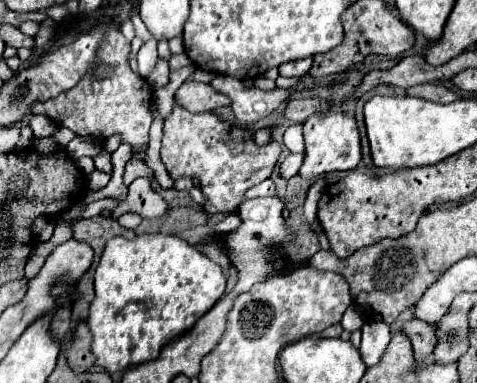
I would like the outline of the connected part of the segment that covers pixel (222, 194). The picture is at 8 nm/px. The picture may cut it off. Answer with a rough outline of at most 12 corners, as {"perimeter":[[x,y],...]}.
{"perimeter":[[180,105],[162,163],[198,177],[210,213],[234,213],[272,175],[278,143]]}

